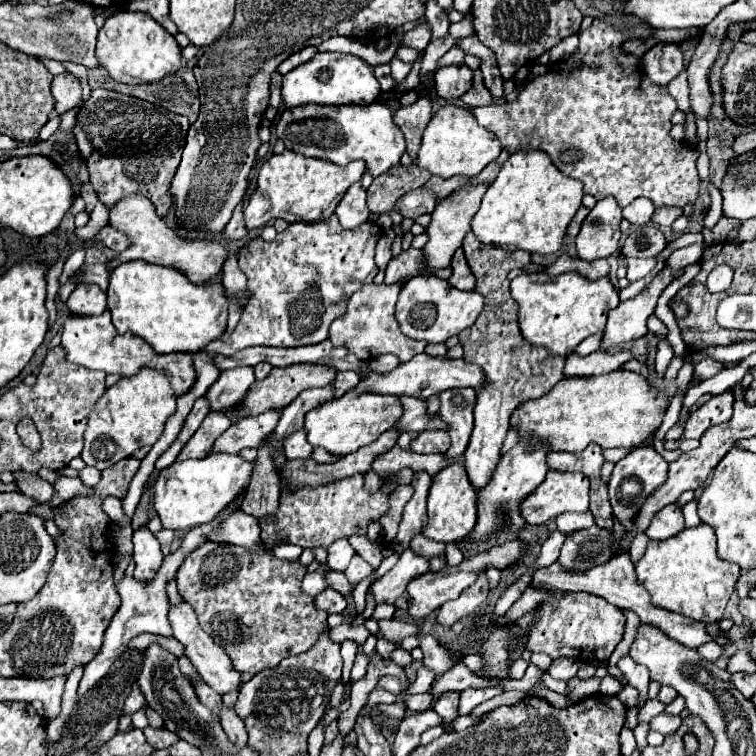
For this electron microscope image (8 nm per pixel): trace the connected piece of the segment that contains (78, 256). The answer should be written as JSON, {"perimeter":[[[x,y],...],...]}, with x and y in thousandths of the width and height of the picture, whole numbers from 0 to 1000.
{"perimeter":[[[103,328],[89,341],[83,353],[83,360],[77,370],[79,378],[87,374],[93,365],[108,352],[112,343],[112,335],[114,331],[111,328]]]}

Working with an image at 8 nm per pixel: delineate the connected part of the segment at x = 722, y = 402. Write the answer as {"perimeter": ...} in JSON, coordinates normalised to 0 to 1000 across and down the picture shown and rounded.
{"perimeter":[[[958,519],[952,524],[939,524],[939,529],[934,529],[926,540],[913,545],[902,582],[926,579],[939,563],[963,558],[966,548],[968,548],[968,534],[971,534],[968,519]]]}

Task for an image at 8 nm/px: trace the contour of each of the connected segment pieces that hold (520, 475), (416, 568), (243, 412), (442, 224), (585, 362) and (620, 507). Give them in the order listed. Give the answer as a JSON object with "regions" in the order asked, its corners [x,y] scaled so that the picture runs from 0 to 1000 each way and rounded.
{"regions":[[[[685,585],[677,595],[672,595],[661,606],[661,614],[653,624],[651,638],[632,651],[632,693],[630,693],[627,704],[619,709],[622,717],[646,714],[648,709],[656,706],[656,701],[661,696],[661,672],[667,672],[667,669],[675,675],[672,677],[675,680],[675,693],[669,696],[669,701],[661,701],[661,704],[685,704],[696,693],[688,683],[688,664],[706,646],[712,646],[720,638],[720,630],[725,624],[725,616],[722,616],[722,601],[725,598],[728,598],[728,590],[712,590],[712,595],[696,595],[693,585]]],[[[540,725],[529,733],[524,749],[508,765],[503,765],[492,772],[492,786],[495,786],[497,796],[511,794],[511,796],[521,799],[521,794],[534,786],[540,770],[563,757],[569,757],[569,743],[561,735],[556,735]]],[[[394,481],[394,484],[381,484],[381,487],[360,487],[360,492],[349,500],[349,503],[339,503],[333,508],[333,513],[328,516],[320,537],[315,542],[304,542],[299,545],[304,550],[307,558],[323,553],[323,550],[339,550],[347,548],[352,542],[373,542],[378,540],[399,516],[407,513],[426,513],[434,511],[444,497],[444,489],[437,489],[437,484],[405,484],[405,481]]],[[[619,243],[619,246],[611,246],[606,251],[601,251],[601,257],[595,257],[593,262],[582,265],[577,278],[571,280],[571,294],[563,304],[563,310],[569,312],[563,328],[561,328],[561,336],[563,336],[563,344],[566,344],[566,357],[561,357],[558,362],[577,362],[582,354],[590,354],[603,333],[603,328],[611,325],[611,317],[614,312],[622,307],[622,291],[624,286],[632,280],[635,275],[635,265],[640,259],[640,254],[646,251],[648,243]]],[[[788,463],[778,471],[765,471],[762,466],[757,466],[754,471],[749,471],[749,484],[746,484],[746,497],[791,497],[791,495],[802,495],[802,492],[812,492],[817,487],[823,487],[831,476],[836,476],[836,466],[833,463],[820,463],[815,468],[807,468],[804,463]]],[[[844,590],[831,603],[825,603],[823,608],[815,611],[807,638],[804,638],[804,651],[807,651],[807,667],[810,667],[812,683],[823,693],[825,704],[833,704],[839,698],[839,685],[841,685],[849,664],[870,643],[876,643],[876,638],[881,638],[881,627],[884,627],[884,611],[862,590]]]]}

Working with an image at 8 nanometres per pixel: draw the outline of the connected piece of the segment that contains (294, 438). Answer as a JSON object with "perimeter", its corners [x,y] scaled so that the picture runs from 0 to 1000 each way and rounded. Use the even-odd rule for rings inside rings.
{"perimeter":[[[399,566],[399,569],[392,569],[389,574],[384,574],[384,579],[378,579],[378,585],[376,585],[376,595],[378,595],[378,603],[384,608],[389,608],[389,606],[410,606],[413,590],[405,582],[405,569]]]}

